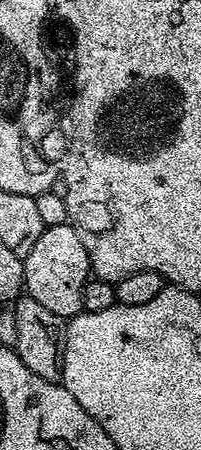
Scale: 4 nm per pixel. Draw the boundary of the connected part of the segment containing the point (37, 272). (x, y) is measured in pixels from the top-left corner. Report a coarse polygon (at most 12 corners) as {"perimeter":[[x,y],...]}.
{"perimeter":[[42,231],[25,295],[63,318],[83,311],[92,269],[82,233]]}

